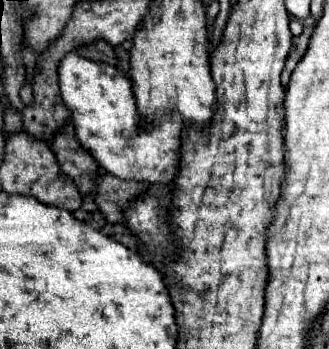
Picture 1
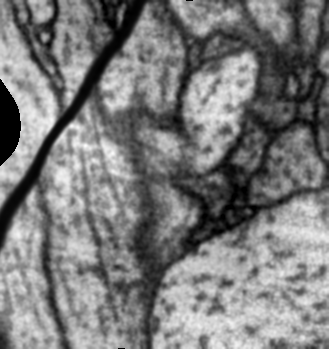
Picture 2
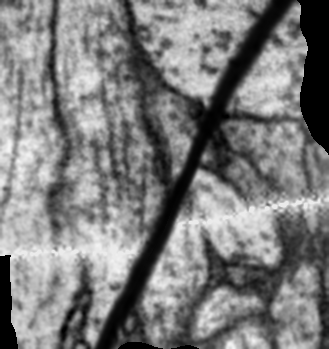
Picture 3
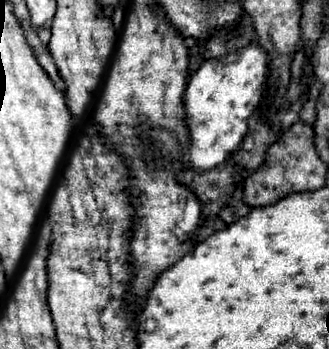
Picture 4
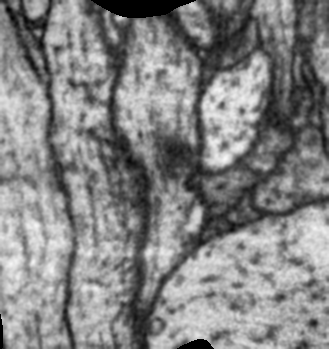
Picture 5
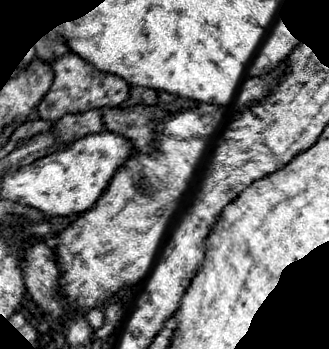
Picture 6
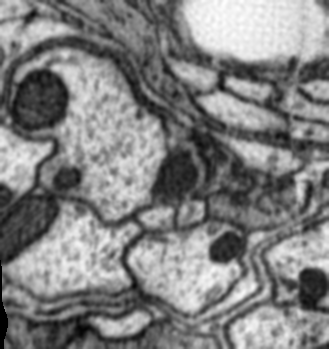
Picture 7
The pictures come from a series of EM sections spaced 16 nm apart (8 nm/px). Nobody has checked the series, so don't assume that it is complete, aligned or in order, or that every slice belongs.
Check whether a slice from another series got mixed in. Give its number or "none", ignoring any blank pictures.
7

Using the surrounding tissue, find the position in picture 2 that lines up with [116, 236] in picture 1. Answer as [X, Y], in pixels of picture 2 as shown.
[209, 232]

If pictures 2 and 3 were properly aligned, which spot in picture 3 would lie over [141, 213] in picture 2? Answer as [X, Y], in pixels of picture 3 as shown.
[158, 149]

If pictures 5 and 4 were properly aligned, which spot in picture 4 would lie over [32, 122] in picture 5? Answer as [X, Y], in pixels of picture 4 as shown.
[53, 135]

